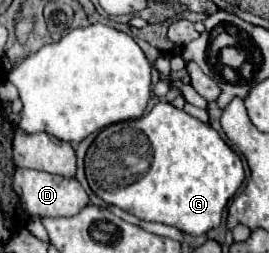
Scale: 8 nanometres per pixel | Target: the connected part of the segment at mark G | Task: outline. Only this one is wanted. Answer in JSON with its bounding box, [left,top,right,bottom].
[85,101,245,235]

